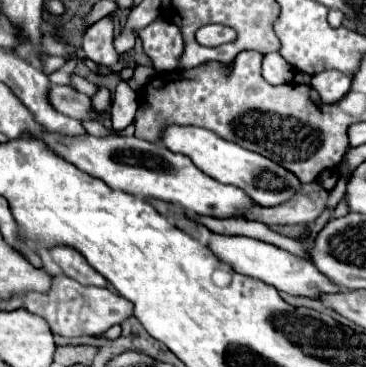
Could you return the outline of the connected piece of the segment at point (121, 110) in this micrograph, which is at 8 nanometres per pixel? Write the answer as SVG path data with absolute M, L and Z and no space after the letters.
M121 81L115 89L115 95L113 95L113 105L111 105L111 117L113 117L113 127L115 131L123 131L125 127L131 125L131 115L135 115L139 107L139 97L137 93L131 91L131 87Z

